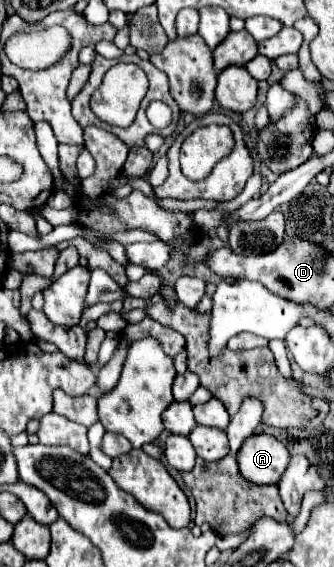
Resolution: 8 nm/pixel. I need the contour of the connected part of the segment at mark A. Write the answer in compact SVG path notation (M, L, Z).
M253 434L237 452L239 472L253 484L277 484L289 464L287 448L267 434Z

